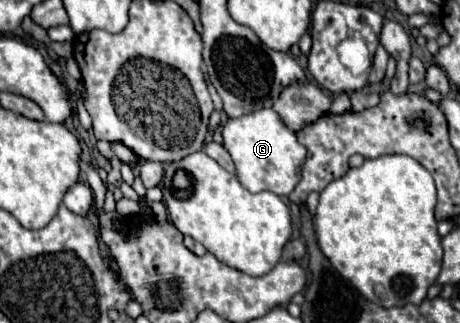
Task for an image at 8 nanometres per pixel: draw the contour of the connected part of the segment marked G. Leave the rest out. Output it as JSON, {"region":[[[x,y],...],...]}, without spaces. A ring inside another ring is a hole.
{"region":[[[273,108],[227,120],[223,126],[223,140],[235,162],[237,178],[249,192],[269,190],[277,196],[289,196],[301,180],[301,166],[305,162],[307,148],[299,144],[295,132],[285,126]]]}

